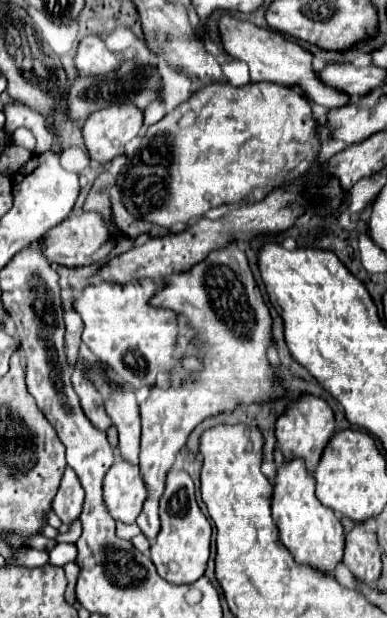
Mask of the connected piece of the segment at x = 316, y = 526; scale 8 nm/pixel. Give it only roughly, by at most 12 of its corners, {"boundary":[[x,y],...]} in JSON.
{"boundary":[[303,459],[281,461],[271,511],[297,563],[333,573],[343,527]]}

